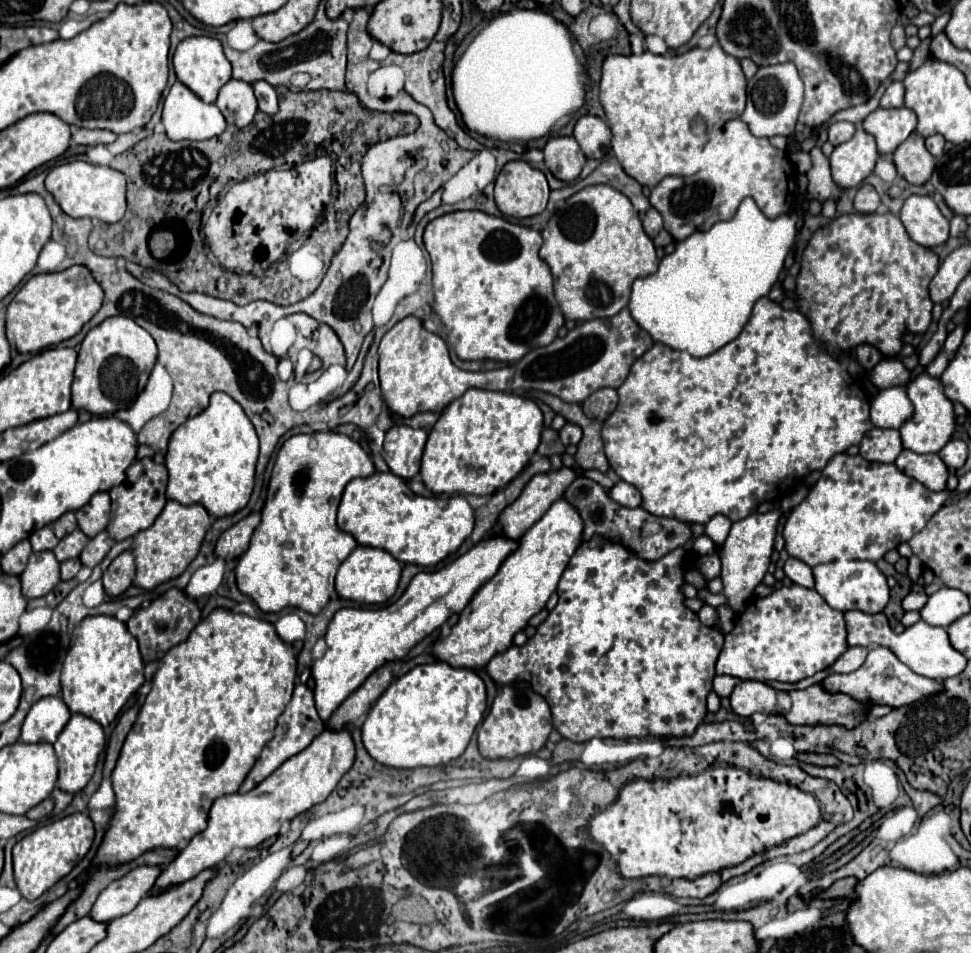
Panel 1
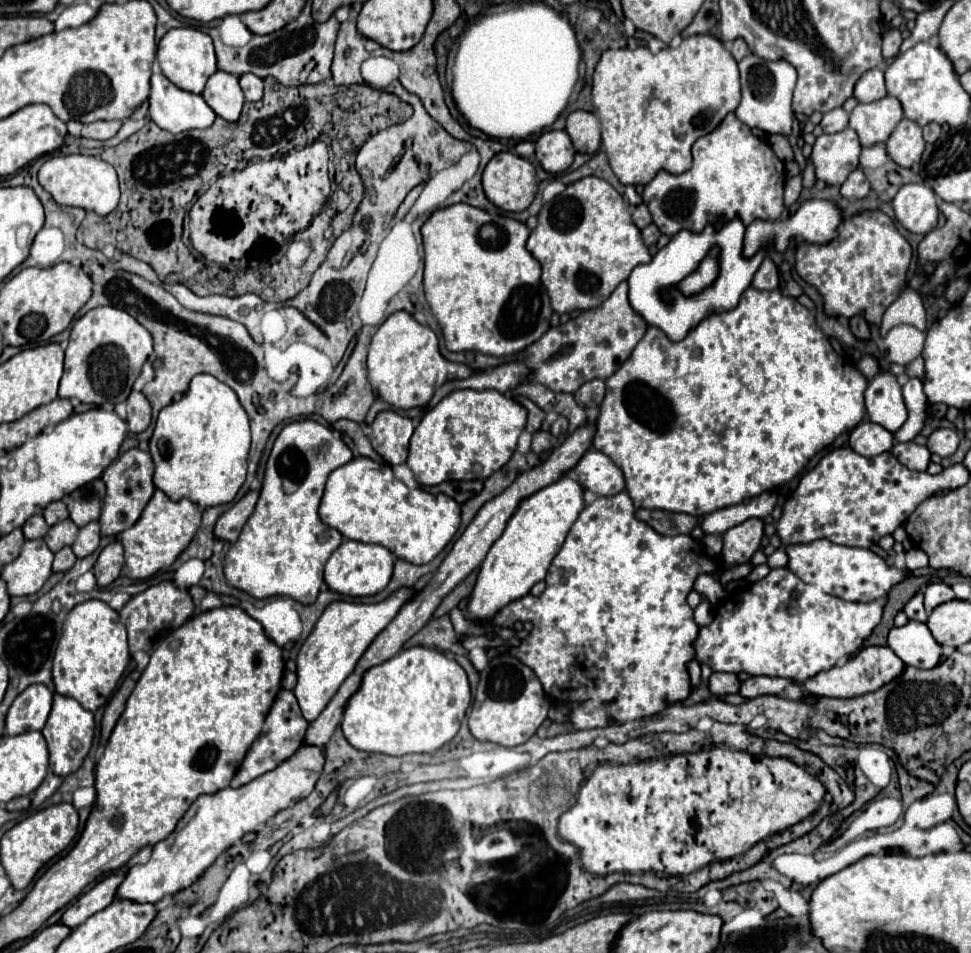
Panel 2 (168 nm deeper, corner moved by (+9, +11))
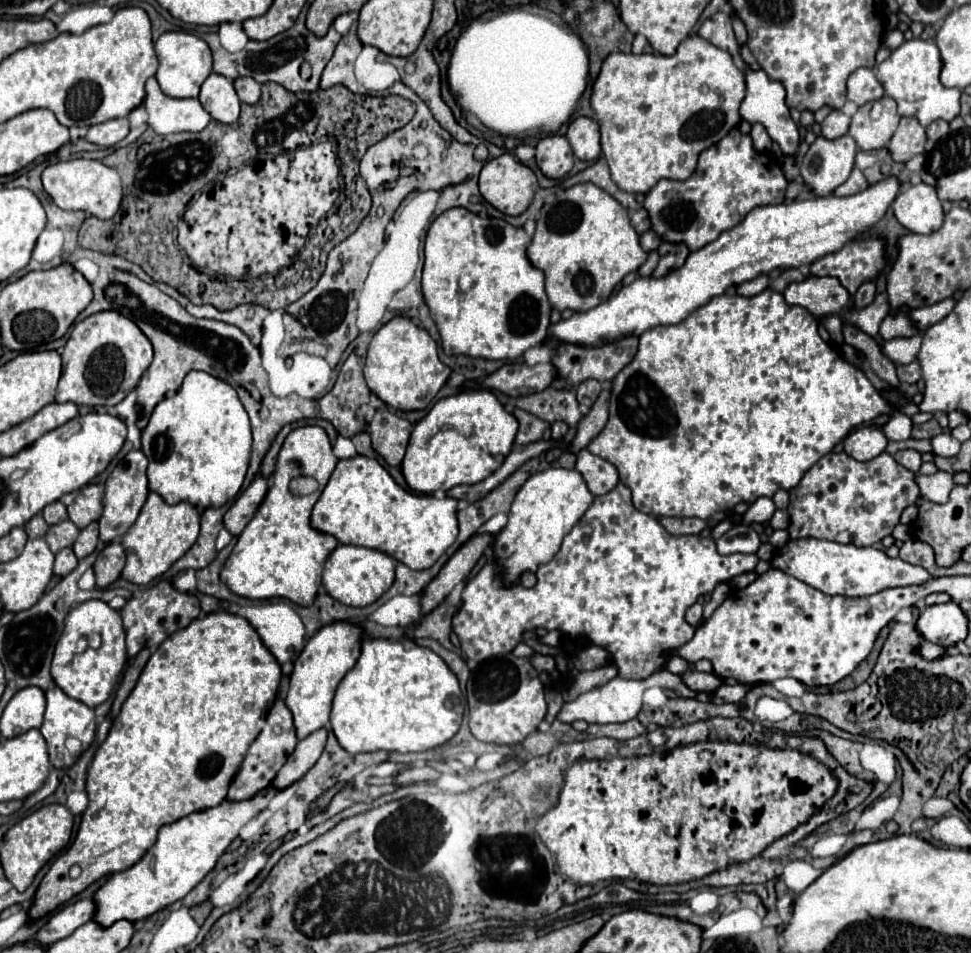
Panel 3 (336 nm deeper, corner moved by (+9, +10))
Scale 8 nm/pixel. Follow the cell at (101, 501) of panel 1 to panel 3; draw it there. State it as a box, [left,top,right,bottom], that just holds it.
[68,484,104,528]

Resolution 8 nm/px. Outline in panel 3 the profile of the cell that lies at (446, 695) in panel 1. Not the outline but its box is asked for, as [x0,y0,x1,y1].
[330,640,466,754]

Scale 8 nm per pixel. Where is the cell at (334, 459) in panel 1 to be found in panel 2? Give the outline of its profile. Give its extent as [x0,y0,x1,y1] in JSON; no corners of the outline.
[224,419,352,605]

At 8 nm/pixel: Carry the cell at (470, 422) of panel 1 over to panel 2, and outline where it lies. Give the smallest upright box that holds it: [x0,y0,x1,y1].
[406,389,526,485]

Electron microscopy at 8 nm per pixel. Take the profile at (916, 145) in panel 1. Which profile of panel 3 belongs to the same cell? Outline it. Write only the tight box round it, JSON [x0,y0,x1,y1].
[888,118,926,164]

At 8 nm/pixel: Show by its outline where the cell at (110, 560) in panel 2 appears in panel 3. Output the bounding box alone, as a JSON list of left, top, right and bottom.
[94,542,126,588]

